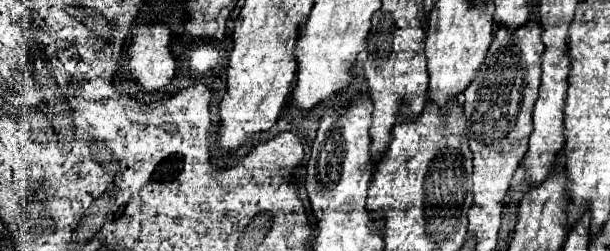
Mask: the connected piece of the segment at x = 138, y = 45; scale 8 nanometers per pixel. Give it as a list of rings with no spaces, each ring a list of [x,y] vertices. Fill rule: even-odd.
[[[137,24],[123,70],[135,78],[143,92],[155,92],[167,86],[175,74],[175,60],[169,54],[171,34],[159,24]]]

